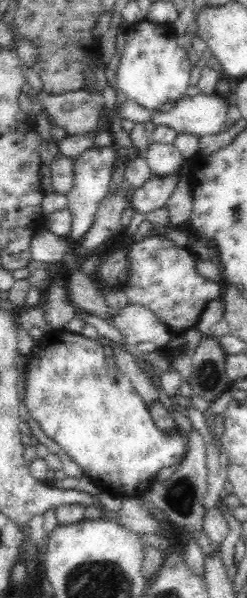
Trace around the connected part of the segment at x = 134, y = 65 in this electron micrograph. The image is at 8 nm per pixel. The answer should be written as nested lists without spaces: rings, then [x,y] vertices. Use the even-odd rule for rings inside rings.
[[[149,20],[127,26],[126,42],[116,69],[117,87],[128,99],[149,110],[182,99],[189,88],[191,61],[173,34]]]

